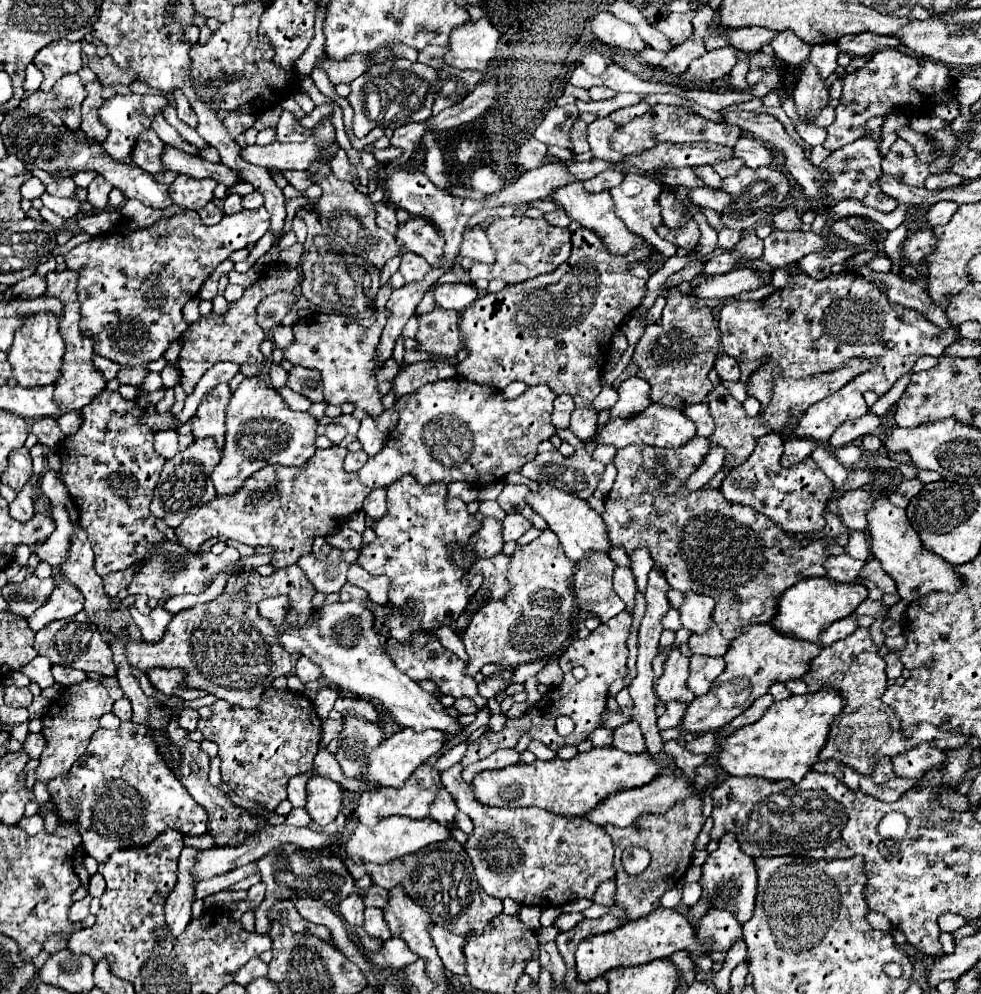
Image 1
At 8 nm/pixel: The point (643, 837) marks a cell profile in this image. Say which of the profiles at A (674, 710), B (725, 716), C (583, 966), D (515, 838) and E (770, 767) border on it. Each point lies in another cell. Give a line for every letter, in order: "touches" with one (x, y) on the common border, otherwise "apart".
A: apart
B: apart
C: touches (645, 915)
D: touches (614, 851)
E: apart

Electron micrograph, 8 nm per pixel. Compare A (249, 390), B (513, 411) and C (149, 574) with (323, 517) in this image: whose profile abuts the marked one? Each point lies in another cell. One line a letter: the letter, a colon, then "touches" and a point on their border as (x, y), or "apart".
A: touches (264, 467)
B: touches (360, 481)
C: touches (185, 547)

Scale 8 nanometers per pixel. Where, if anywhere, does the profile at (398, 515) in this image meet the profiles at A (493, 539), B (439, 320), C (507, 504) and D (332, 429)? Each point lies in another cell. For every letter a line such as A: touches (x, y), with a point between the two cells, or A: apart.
A: touches (473, 540)
B: apart
C: apart
D: apart

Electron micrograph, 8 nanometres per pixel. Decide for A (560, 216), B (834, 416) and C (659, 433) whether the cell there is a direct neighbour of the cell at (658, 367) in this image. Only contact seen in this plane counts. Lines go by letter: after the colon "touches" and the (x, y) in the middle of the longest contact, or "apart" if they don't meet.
A: apart
B: touches (719, 335)
C: touches (668, 406)

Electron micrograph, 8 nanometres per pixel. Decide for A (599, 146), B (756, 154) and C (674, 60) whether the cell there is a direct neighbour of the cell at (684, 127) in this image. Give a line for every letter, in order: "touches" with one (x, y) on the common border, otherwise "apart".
A: touches (611, 147)
B: touches (737, 140)
C: apart

